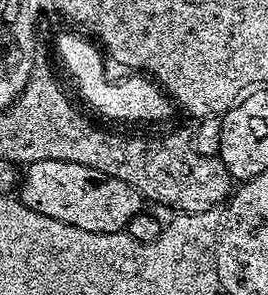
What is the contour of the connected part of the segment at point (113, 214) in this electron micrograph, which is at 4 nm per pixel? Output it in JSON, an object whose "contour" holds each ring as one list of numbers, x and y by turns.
{"contour":[[43,159,24,166,19,200,31,211,47,215,47,219,57,219,59,223,92,233,120,233,143,209,143,198,127,187,127,183,83,167,81,163,63,163,59,159]]}

